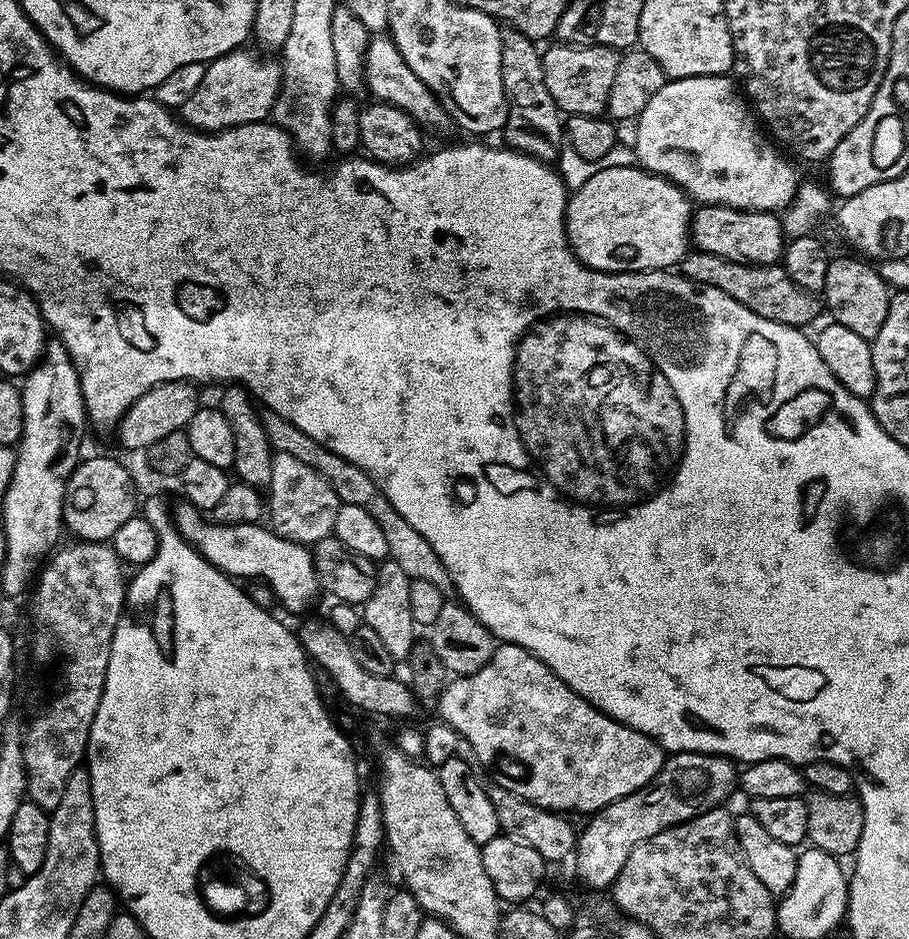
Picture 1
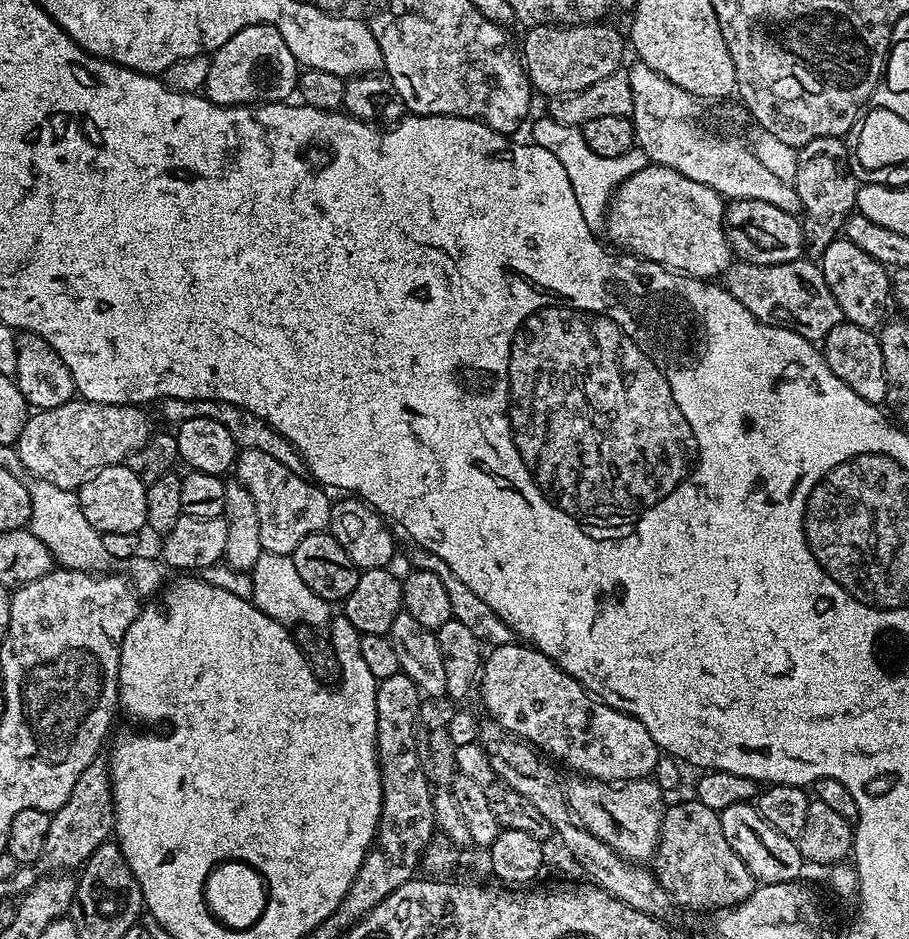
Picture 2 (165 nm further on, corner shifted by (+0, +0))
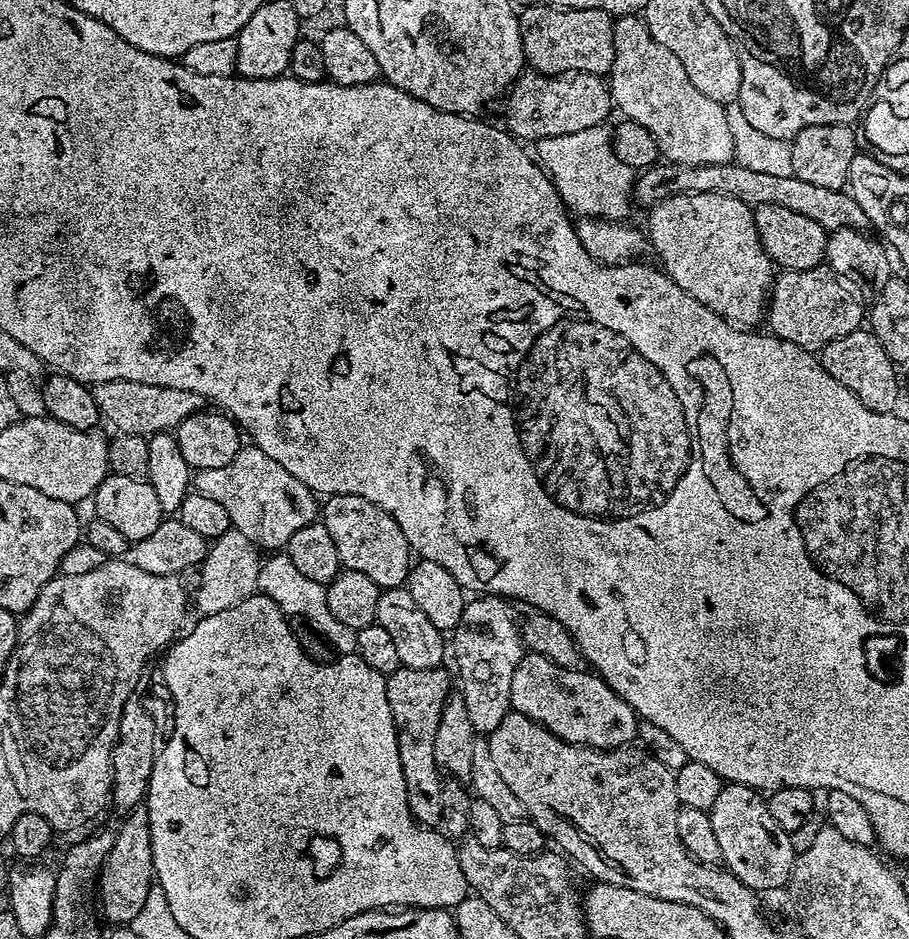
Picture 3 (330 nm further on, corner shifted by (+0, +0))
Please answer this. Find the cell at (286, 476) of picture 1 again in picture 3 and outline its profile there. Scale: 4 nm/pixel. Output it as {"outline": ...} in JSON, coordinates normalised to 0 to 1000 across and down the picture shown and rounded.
{"outline":[[[266,475],[262,483],[257,483],[257,488],[249,492],[249,496],[219,499],[212,506],[210,519],[218,526],[227,526],[227,530],[240,535],[249,543],[249,547],[253,547],[255,561],[271,569],[271,573],[275,573],[275,577],[279,577],[287,586],[311,585],[319,573],[323,573],[323,569],[332,564],[332,560],[341,560],[350,554],[349,525],[342,524],[332,513],[328,513],[328,509],[323,509],[323,505],[319,505],[319,501],[306,496],[301,488],[288,483],[288,479],[279,475]]]}

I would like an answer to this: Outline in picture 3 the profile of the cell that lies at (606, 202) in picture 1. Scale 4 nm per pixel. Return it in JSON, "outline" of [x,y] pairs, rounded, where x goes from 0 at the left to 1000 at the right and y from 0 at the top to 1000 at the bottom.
{"outline":[[[747,204],[712,223],[711,256],[726,272],[725,284],[759,317],[768,317],[781,330],[811,347],[832,347],[842,340],[843,321],[851,297],[851,282],[843,271],[827,231],[828,223],[812,211],[784,204]]]}

